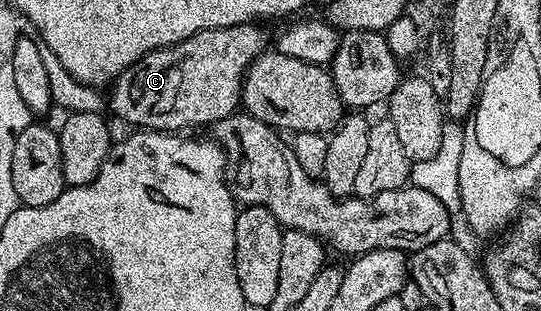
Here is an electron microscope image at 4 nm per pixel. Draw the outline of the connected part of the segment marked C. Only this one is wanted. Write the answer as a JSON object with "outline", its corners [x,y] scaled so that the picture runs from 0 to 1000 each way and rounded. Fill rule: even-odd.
{"outline":[[[464,74],[458,80],[431,80],[429,87],[414,87],[412,93],[372,93],[368,106],[364,106],[362,113],[355,113],[348,125],[340,125],[333,138],[325,138],[323,145],[312,145],[311,151],[303,151],[301,158],[290,158],[288,164],[281,164],[274,177],[266,177],[264,183],[259,186],[259,193],[255,193],[251,206],[240,212],[238,222],[229,225],[229,232],[224,235],[224,241],[220,241],[218,257],[209,264],[209,270],[201,277],[201,286],[200,286],[201,360],[203,363],[211,360],[213,370],[218,373],[222,386],[235,389],[237,399],[248,402],[240,408],[253,408],[257,418],[262,418],[262,421],[344,421],[344,418],[362,412],[364,402],[381,402],[381,408],[394,408],[399,392],[414,386],[416,376],[427,376],[429,367],[433,367],[433,360],[436,360],[436,354],[442,347],[444,328],[447,322],[447,260],[455,248],[455,232],[458,228],[458,215],[479,183],[481,174],[494,167],[494,158],[495,158],[495,145],[492,145],[492,106],[484,93],[490,93],[490,90],[486,90],[486,84],[477,74]]]}

